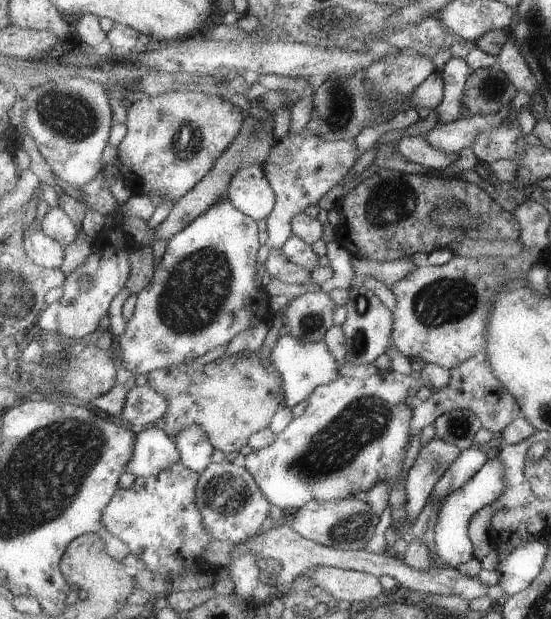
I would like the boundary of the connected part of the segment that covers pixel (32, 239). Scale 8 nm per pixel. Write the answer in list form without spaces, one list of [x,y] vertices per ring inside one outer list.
[[[34,221],[25,231],[23,240],[27,255],[36,265],[47,269],[56,269],[62,266],[64,256],[66,256],[65,246],[62,246],[56,239],[44,234]]]

